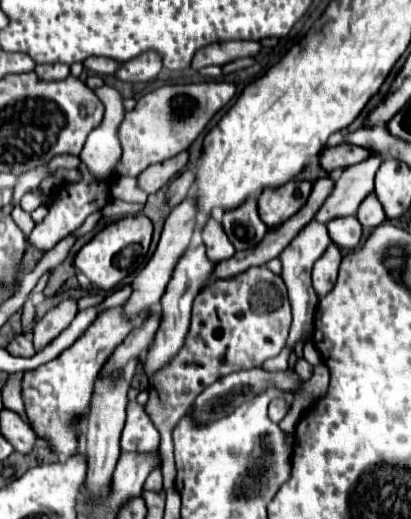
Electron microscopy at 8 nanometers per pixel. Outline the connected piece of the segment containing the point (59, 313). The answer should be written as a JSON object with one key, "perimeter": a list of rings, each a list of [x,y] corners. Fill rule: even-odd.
{"perimeter":[[[64,298],[58,306],[48,310],[34,326],[34,346],[36,350],[44,348],[48,342],[52,342],[78,314],[78,300],[76,298]]]}

